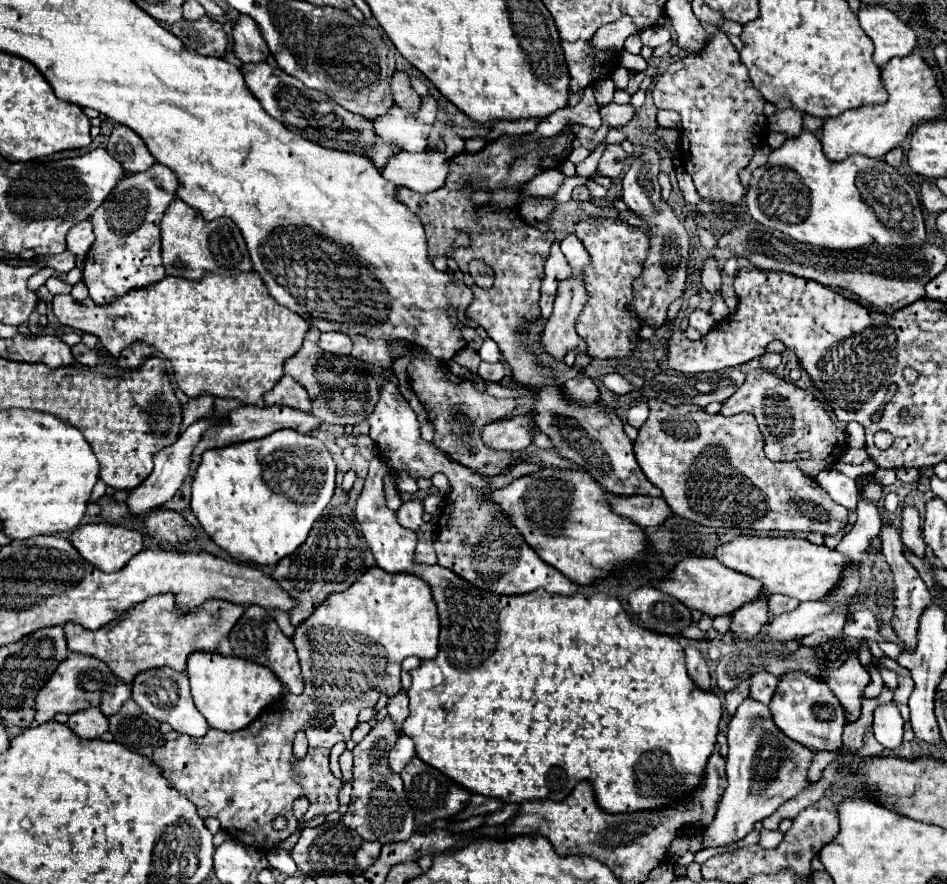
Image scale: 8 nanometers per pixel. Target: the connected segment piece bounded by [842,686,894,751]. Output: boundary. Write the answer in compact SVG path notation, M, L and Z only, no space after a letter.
M883 687L879 697L874 699L862 698L861 715L858 721L845 725L842 742L847 751L858 751L863 747L864 735L872 733L873 712L878 705L893 700L894 692Z

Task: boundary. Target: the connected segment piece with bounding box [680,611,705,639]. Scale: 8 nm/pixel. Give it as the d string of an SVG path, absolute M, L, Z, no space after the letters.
M694 611L694 613L692 613L692 617L693 617L693 623L688 627L686 627L684 630L682 630L680 635L690 639L704 638L705 632L702 632L700 631L700 629L698 629L698 621L700 617L702 617L702 613L698 613L698 611Z

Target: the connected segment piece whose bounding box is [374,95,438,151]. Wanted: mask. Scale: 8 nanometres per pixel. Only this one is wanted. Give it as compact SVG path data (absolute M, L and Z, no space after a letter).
M430 95L420 97L422 105L416 115L404 113L400 107L392 107L388 115L374 121L378 137L386 141L396 141L404 151L424 151L430 127L436 119L436 99Z

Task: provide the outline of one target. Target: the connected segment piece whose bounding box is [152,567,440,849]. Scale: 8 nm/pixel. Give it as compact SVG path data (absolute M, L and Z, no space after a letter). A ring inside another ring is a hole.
M380 567L368 569L356 585L342 593L332 593L328 601L324 601L308 621L304 621L294 635L294 647L298 651L302 675L304 675L304 693L302 695L284 695L282 707L274 713L262 713L250 727L234 733L208 729L208 733L200 739L180 735L176 741L166 741L164 747L154 749L152 763L160 769L160 773L168 779L176 791L180 791L184 797L188 797L202 819L216 817L234 837L236 841L242 841L244 845L254 845L256 849L268 849L274 843L284 841L290 837L298 821L292 813L292 803L300 797L306 797L310 801L310 807L304 815L304 819L314 819L320 815L328 815L332 811L338 811L338 791L342 787L342 781L336 779L330 771L328 757L330 749L338 741L348 741L352 735L352 729L358 725L356 717L364 707L376 707L380 691L384 693L398 693L400 691L400 671L402 661L408 655L418 655L420 659L434 659L438 655L438 635L440 635L440 619L436 601L432 597L430 585L420 579L418 575L408 573L386 573ZM312 717L334 717L334 725L330 729L318 729L310 727L308 719ZM298 731L304 731L308 737L308 753L302 761L296 761L292 753L292 741ZM276 817L286 817L288 825L282 831L276 831L272 827L272 821Z

